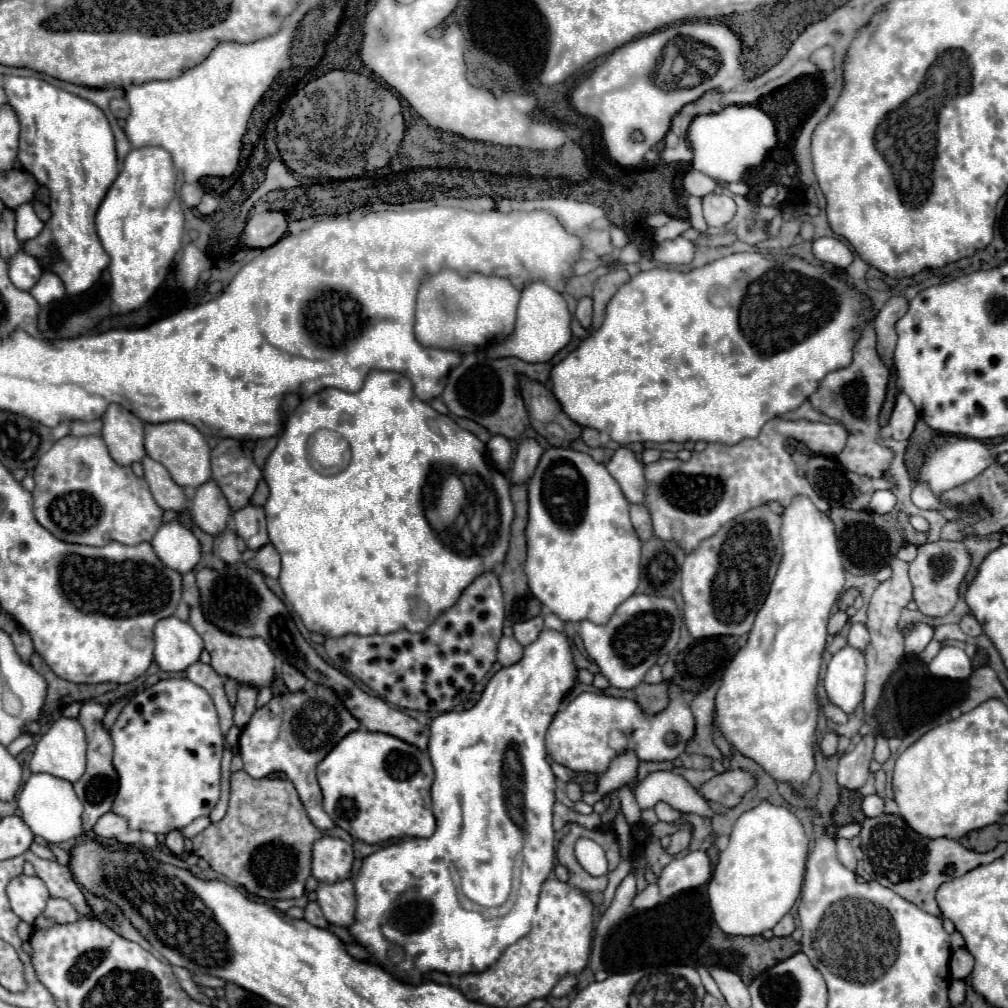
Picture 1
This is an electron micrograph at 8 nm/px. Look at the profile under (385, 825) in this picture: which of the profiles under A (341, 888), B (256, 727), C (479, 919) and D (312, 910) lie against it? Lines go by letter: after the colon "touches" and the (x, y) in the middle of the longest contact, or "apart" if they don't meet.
A: apart
B: touches (317, 779)
C: touches (431, 802)
D: apart

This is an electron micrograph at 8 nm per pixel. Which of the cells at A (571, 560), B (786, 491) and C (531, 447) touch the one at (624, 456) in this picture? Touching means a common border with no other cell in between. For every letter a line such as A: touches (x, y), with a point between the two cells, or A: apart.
A: touches (618, 483)
B: touches (645, 482)
C: apart

